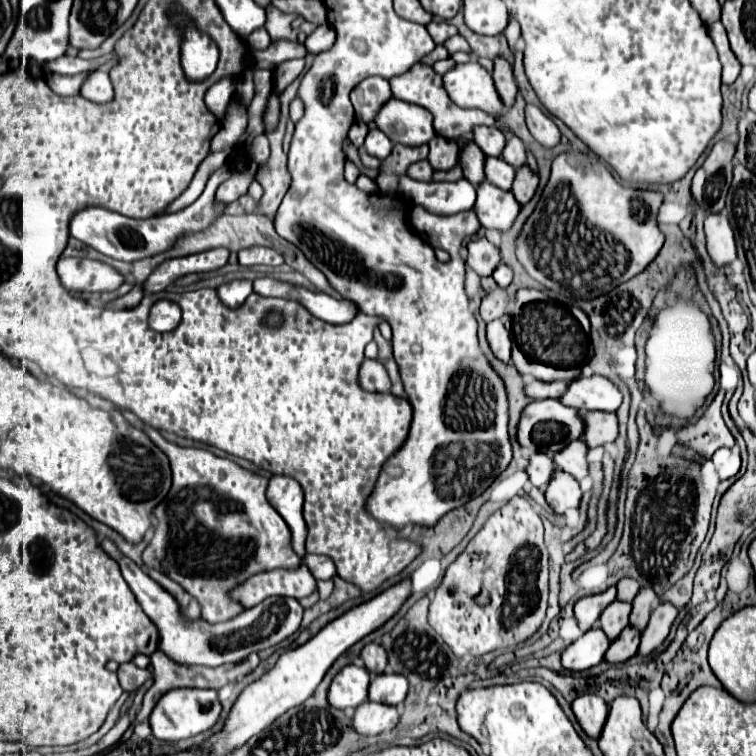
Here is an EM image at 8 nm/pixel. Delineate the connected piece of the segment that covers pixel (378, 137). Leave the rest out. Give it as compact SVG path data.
M370 129L366 135L366 141L364 141L364 149L366 149L366 153L384 161L392 151L392 141L380 129Z

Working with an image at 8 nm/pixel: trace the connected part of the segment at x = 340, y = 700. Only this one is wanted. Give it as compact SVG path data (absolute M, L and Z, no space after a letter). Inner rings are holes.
M346 665L332 681L332 687L328 689L328 701L338 709L358 707L360 703L368 701L368 687L370 671L366 667Z

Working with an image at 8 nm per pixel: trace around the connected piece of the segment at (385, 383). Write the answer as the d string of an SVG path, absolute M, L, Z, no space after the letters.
M366 359L360 367L360 385L366 389L366 391L374 391L374 393L390 393L390 377L388 377L388 371L384 369L384 365L380 361L372 361L372 359Z

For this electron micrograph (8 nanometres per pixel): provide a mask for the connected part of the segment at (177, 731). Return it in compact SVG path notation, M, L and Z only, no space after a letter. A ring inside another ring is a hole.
M172 689L156 703L150 715L150 727L154 737L160 741L180 741L212 729L218 723L220 713L222 705L214 689Z

